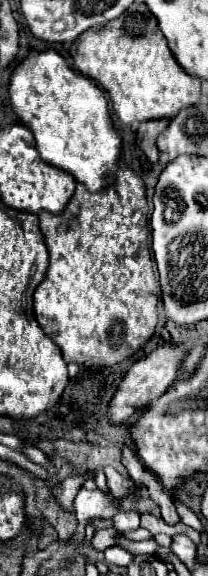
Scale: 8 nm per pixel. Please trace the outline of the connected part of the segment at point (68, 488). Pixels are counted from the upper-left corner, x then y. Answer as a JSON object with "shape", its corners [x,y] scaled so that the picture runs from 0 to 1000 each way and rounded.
{"shape":[[[337,826],[327,833],[288,837],[269,847],[260,847],[260,861],[269,868],[308,878],[308,882],[337,882],[346,885],[346,872],[356,872],[356,861],[365,854],[385,851],[385,840],[413,833],[413,826]]]}

